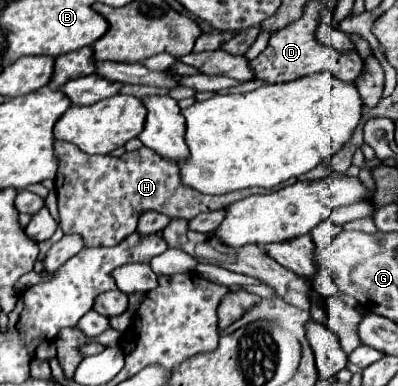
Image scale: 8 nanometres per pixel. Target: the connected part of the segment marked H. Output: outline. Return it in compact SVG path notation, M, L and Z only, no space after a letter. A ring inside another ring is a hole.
M56 141L54 153L60 157L56 175L60 227L64 233L82 235L86 247L112 247L120 243L136 231L138 217L146 209L166 213L170 219L194 219L198 213L228 207L254 193L254 189L232 191L222 197L196 193L196 189L182 183L180 169L174 163L158 157L148 147L140 147L116 159L112 155L88 155L72 143Z

